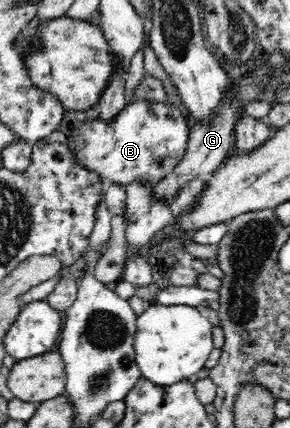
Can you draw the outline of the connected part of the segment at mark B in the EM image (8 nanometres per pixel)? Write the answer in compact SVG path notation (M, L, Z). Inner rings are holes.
M133 100L109 123L104 123L98 117L96 120L81 124L80 128L73 130L71 137L69 137L69 145L80 161L80 165L84 169L96 172L103 179L105 178L108 184L117 182L122 186L126 186L134 178L148 184L156 184L174 172L176 166L180 166L183 154L188 148L191 121L184 109L179 106L174 107L172 103L164 104L150 100Z

